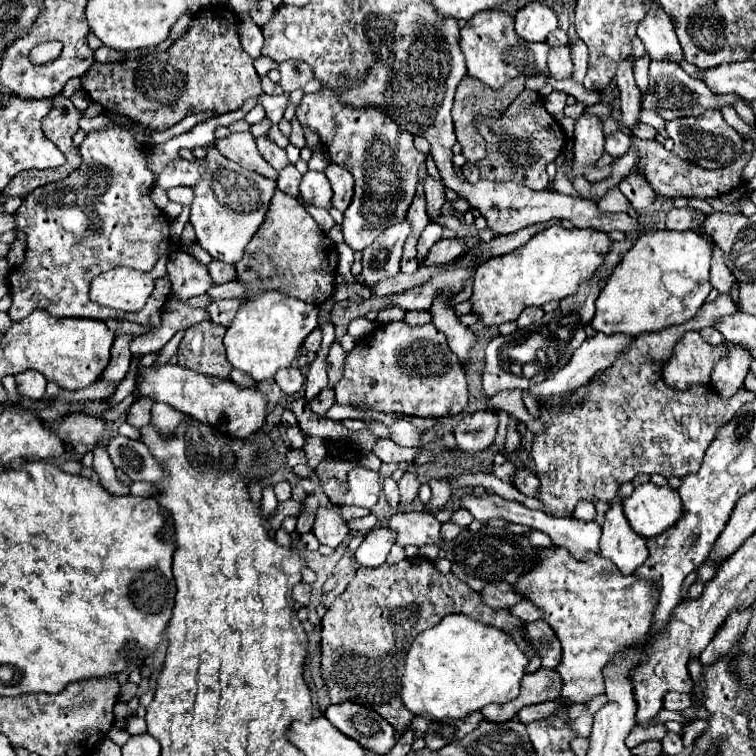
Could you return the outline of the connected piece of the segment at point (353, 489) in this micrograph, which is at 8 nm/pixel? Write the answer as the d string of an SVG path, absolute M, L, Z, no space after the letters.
M357 464L347 474L347 490L341 490L335 478L327 478L323 482L323 490L331 500L331 504L353 504L353 506L373 508L379 498L381 484L377 471Z

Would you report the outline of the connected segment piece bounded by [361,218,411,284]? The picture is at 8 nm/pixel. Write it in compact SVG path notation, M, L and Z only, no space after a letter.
M407 218L399 224L393 224L385 228L379 238L363 250L363 280L365 284L375 284L379 280L397 276L399 272L399 260L403 242L411 234L411 224Z

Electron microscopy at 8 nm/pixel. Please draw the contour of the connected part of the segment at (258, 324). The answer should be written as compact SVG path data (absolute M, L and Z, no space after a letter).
M265 292L255 300L241 304L237 316L225 334L227 360L233 368L247 372L255 382L269 380L279 368L289 368L297 358L297 352L305 336L317 328L317 308L303 300L285 296L281 292Z

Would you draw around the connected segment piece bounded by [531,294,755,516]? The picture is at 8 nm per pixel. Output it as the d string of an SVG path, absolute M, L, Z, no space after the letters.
M719 294L715 302L703 304L697 318L635 338L613 366L589 382L589 392L581 404L567 402L559 410L541 408L539 420L545 432L535 436L531 456L541 482L537 500L547 506L549 516L571 516L579 500L593 504L601 500L611 502L619 496L619 486L641 472L661 474L665 478L683 478L697 472L717 428L727 424L755 394L741 388L731 398L721 398L711 386L703 384L679 392L665 384L661 370L685 332L717 326L725 316L735 312L737 304L733 298Z

